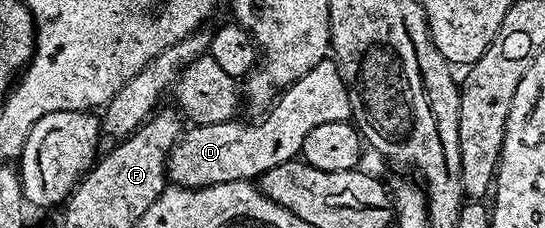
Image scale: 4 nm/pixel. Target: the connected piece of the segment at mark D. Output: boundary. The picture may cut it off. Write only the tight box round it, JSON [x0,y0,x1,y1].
[167,58,351,188]

